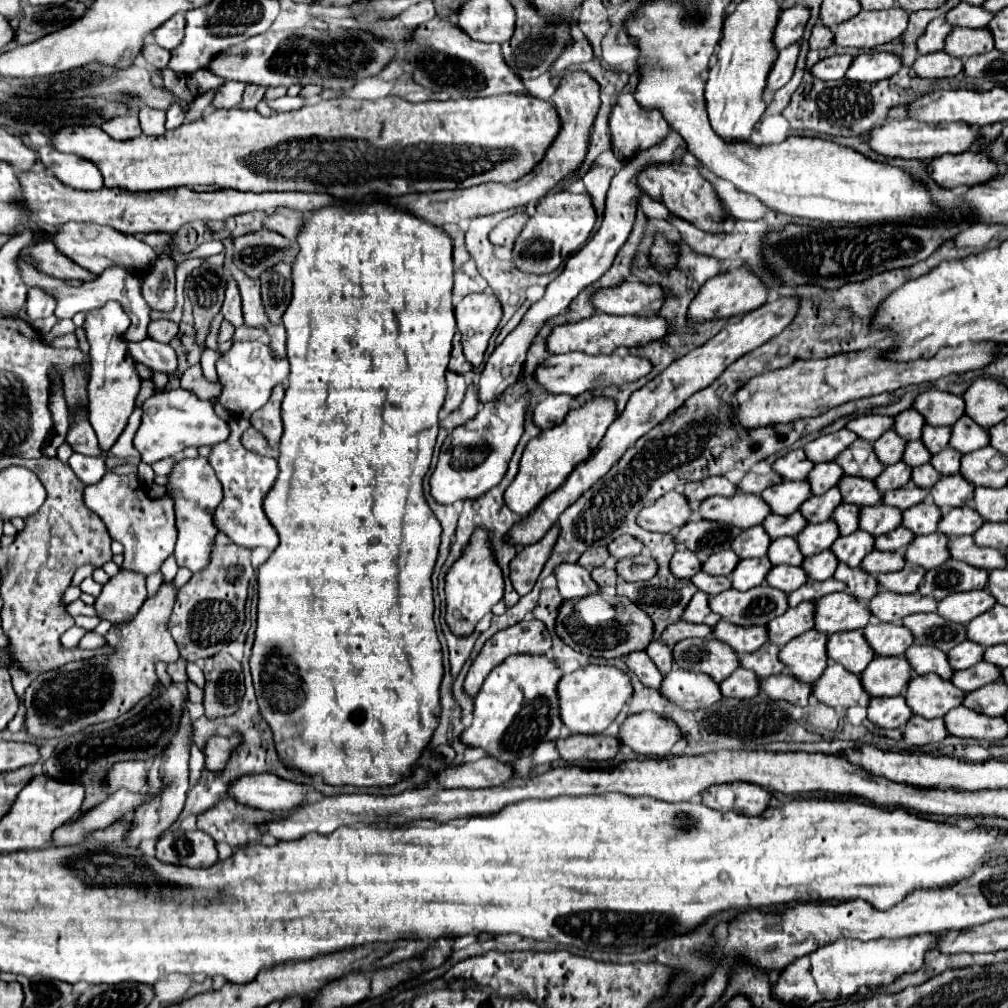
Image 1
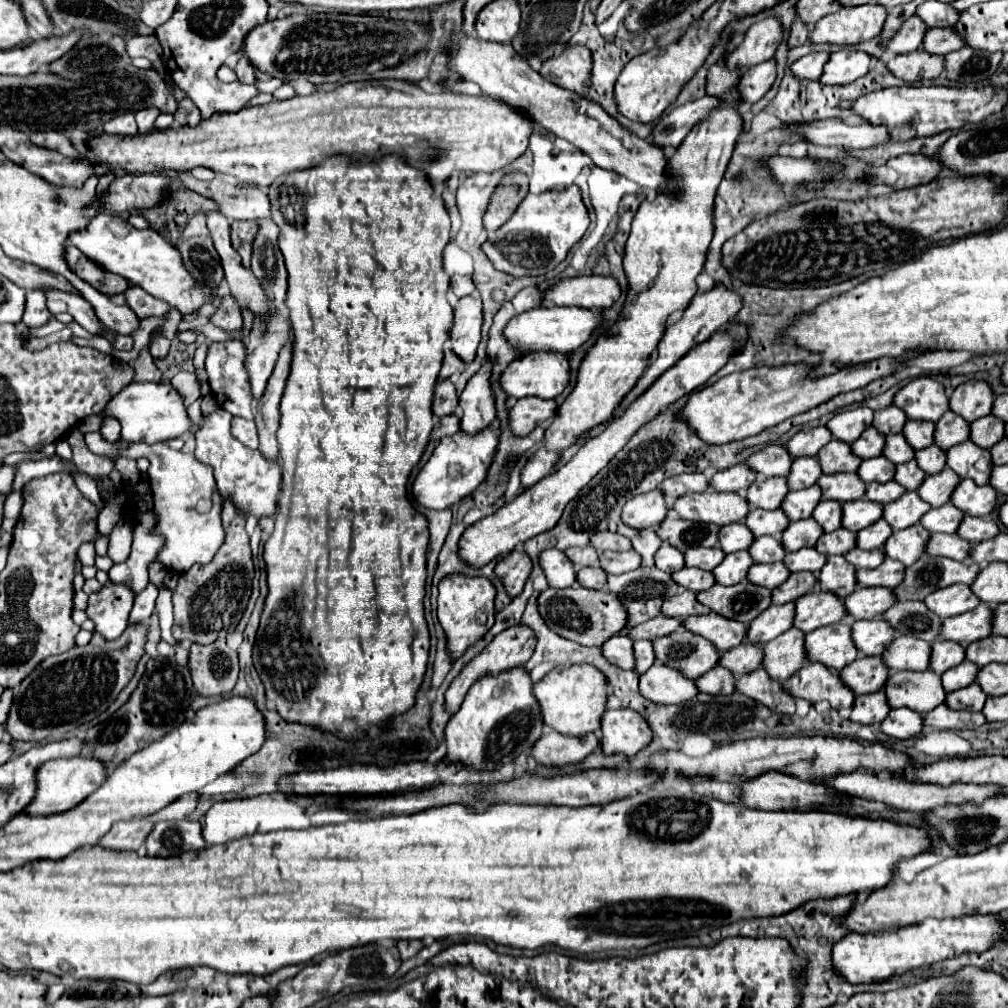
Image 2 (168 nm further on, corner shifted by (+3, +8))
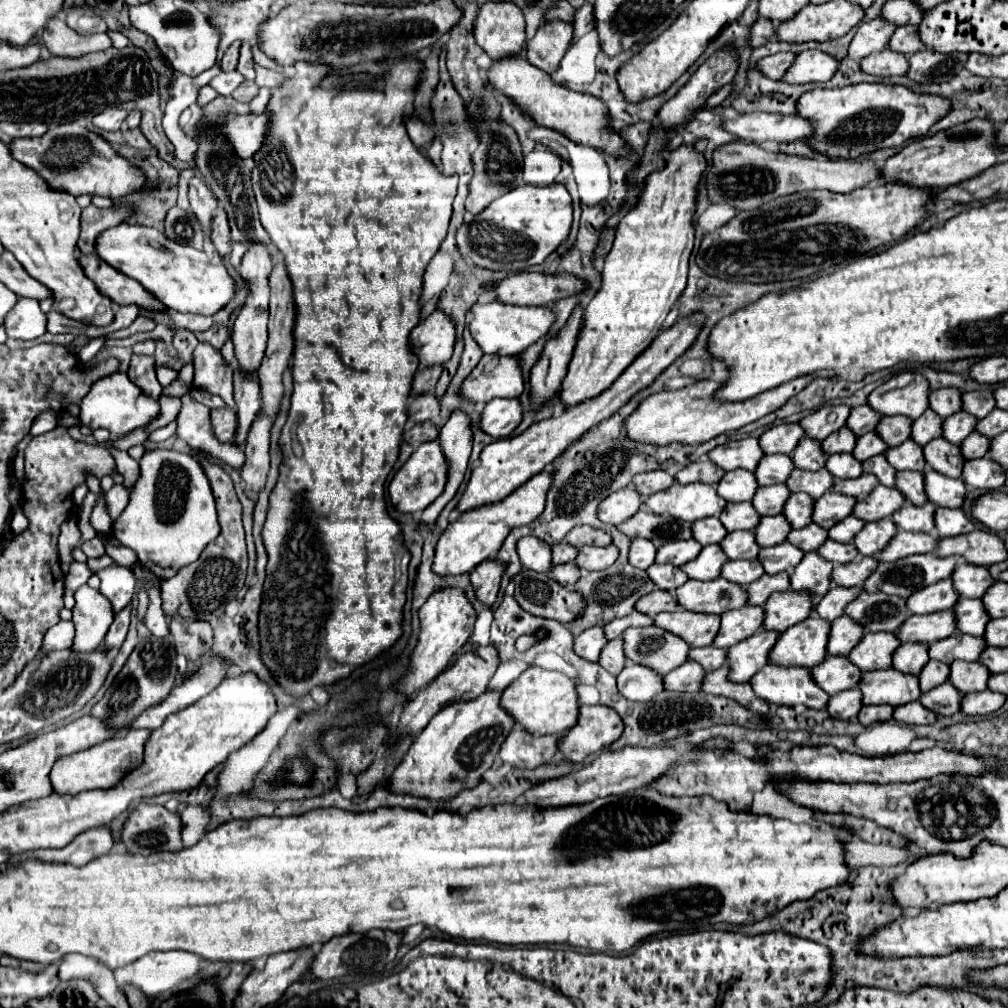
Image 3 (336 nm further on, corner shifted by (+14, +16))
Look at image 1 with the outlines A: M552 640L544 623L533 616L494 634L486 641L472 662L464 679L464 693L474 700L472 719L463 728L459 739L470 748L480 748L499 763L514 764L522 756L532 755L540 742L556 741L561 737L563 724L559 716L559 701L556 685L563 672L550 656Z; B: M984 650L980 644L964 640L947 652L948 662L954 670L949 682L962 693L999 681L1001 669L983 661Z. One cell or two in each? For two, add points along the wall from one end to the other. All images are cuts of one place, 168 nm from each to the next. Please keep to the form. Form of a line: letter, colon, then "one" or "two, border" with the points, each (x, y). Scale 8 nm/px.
A: two, border (549, 655), (522, 653), (509, 655), (487, 674), (477, 694), (472, 698)
B: two, border (982, 661), (968, 667), (954, 671)

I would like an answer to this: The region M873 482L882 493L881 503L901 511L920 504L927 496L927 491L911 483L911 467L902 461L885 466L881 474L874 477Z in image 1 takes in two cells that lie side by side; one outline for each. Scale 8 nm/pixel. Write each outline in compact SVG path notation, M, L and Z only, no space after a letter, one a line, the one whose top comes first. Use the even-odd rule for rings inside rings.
M902 461L885 466L881 474L874 477L873 482L880 493L911 485L911 467Z
M911 484L904 486L903 488L897 488L896 490L882 493L881 503L905 511L907 508L911 508L915 504L920 504L920 502L925 500L926 496L927 491Z

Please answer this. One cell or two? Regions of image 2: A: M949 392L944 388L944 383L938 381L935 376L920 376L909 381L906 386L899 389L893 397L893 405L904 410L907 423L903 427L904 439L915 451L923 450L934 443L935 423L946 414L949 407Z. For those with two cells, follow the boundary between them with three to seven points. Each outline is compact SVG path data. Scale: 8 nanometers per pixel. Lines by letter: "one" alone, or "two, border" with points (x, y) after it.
A: two, border (908, 419), (930, 420), (934, 423)

